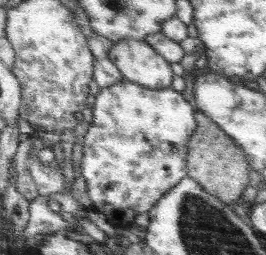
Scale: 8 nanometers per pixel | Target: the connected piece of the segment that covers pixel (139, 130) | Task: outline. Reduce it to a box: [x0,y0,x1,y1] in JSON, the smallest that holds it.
[80,79,196,227]

